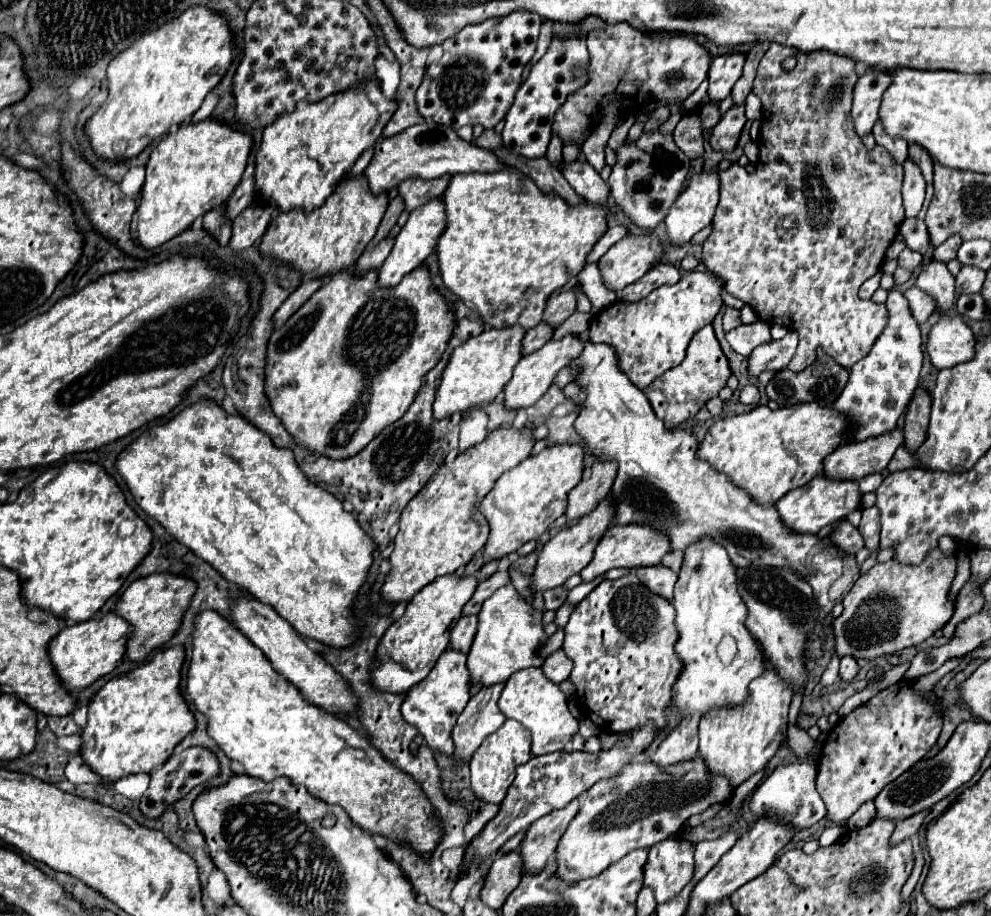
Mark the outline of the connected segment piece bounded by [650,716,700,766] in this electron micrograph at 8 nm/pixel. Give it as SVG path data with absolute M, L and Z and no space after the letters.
M690 716L690 720L682 720L680 724L668 732L666 740L650 754L650 760L658 766L678 764L690 760L690 756L698 754L698 722L700 716Z

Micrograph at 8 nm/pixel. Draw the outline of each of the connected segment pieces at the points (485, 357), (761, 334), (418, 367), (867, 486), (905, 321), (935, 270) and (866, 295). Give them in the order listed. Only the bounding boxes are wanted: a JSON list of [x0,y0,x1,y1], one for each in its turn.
[[434,324,526,420],[726,320,770,358],[266,266,454,460],[860,474,882,494],[834,290,922,440],[916,258,954,310],[860,270,882,300]]

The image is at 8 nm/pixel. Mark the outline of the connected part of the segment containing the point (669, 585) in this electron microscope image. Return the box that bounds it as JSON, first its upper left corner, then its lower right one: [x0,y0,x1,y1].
[636,566,678,600]

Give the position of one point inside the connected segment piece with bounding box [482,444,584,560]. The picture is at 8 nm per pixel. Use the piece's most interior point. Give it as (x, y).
(527, 499)

